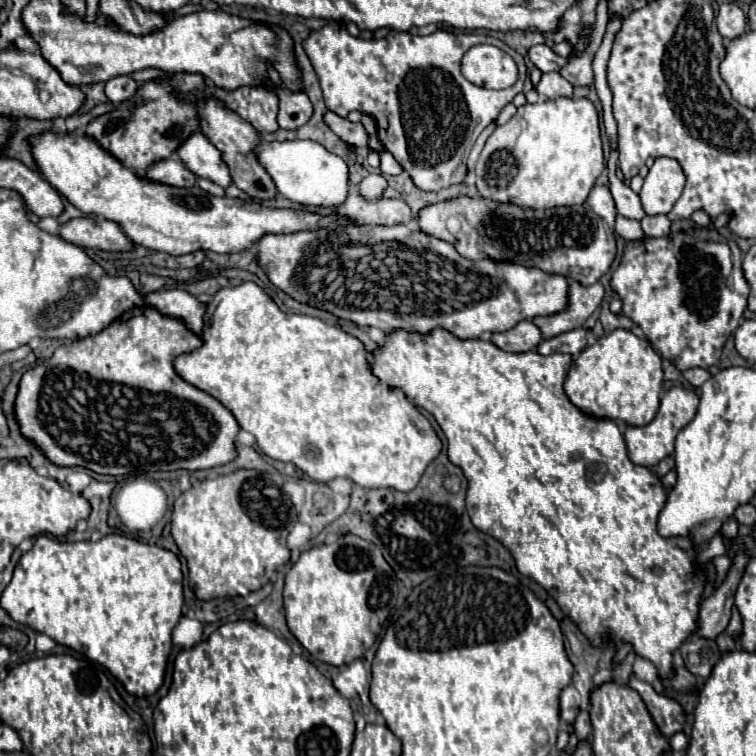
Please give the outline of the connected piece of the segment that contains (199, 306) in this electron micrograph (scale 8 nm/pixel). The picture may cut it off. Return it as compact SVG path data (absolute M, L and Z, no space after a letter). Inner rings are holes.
M180 288L158 290L158 292L152 292L152 294L146 296L146 304L158 308L166 316L174 316L174 318L184 320L186 326L194 334L202 334L206 304L200 302L190 292L180 290Z

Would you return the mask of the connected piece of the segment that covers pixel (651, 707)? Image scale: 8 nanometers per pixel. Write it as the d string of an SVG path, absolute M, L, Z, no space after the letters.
M630 676L628 686L642 696L642 700L644 700L644 704L646 704L652 720L656 722L658 730L664 736L672 736L674 732L684 730L686 718L684 718L682 708L680 708L678 702L674 702L672 698L666 698L664 694L658 694L648 682L638 680L636 676Z

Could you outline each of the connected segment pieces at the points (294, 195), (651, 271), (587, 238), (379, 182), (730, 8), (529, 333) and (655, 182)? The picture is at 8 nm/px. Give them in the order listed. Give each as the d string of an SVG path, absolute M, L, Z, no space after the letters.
M294 140L294 142L270 142L260 144L256 150L262 166L272 176L278 192L304 206L324 206L338 208L348 196L348 166L342 158L328 152L324 146L312 140Z
M684 230L696 242L674 242L670 236L642 240L630 240L624 246L618 268L612 274L610 286L622 300L622 314L636 322L650 344L660 352L662 358L670 360L680 372L688 368L710 368L718 364L726 340L732 336L740 318L746 310L746 300L740 298L732 288L732 252L726 242L720 240L718 232L706 230Z
M594 186L580 206L558 206L546 210L522 208L510 202L494 202L482 196L458 196L424 206L414 222L420 232L450 242L460 256L478 260L478 254L496 262L514 262L538 268L546 274L572 278L582 286L598 282L616 256L614 236L616 206L606 186Z
M368 174L362 182L360 182L360 194L366 198L366 200L370 200L370 202L374 202L374 200L380 200L382 198L382 192L386 190L386 180L384 180L384 176L382 174Z
M722 4L720 12L716 16L716 26L722 38L734 40L744 34L746 30L746 16L736 4Z
M522 320L522 322L518 322L514 328L510 328L506 332L494 332L492 334L492 342L500 350L506 350L506 352L534 350L540 340L542 340L540 330L530 320Z
M656 158L640 190L644 212L650 216L668 214L674 202L680 198L684 182L684 172L674 158Z

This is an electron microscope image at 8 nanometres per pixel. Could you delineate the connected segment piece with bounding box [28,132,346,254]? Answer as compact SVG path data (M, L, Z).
M42 132L30 136L30 148L40 176L60 192L68 202L86 214L104 216L116 222L122 232L140 246L168 252L168 254L190 254L198 250L212 252L240 252L252 248L262 234L274 232L298 232L316 228L344 226L346 220L336 214L318 216L304 210L278 210L266 208L258 202L244 202L240 198L216 198L202 188L176 188L160 182L152 182L134 174L116 156L104 150L90 136Z

